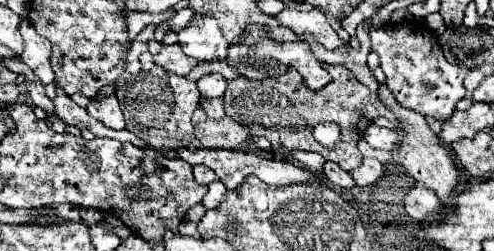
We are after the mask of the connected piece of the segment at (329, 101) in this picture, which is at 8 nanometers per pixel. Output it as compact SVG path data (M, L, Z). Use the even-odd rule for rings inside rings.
M330 65L330 73L333 80L325 85L321 91L309 91L305 89L301 75L297 71L289 71L287 75L263 79L263 81L251 81L245 77L235 77L227 81L225 91L225 113L227 117L235 119L237 123L255 129L255 125L267 127L267 129L291 129L293 143L271 143L273 153L287 153L291 149L303 149L303 151L317 151L323 153L325 149L313 139L313 129L319 123L335 123L341 129L339 145L333 149L339 153L337 163L351 171L361 163L361 153L357 149L357 143L363 139L365 129L377 119L393 115L389 109L385 109L379 101L379 97L369 91L365 85L357 81L357 77L343 65Z

